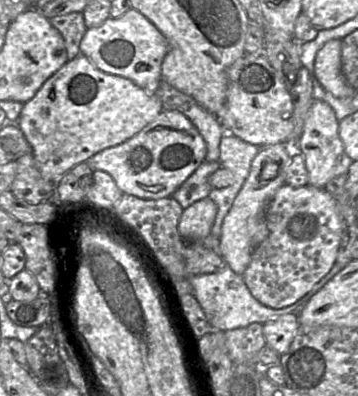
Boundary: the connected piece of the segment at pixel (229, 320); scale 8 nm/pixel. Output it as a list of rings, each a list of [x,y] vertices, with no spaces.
[[[335,262],[331,270],[307,294],[292,305],[280,309],[269,308],[256,300],[245,285],[242,276],[234,273],[226,265],[214,273],[192,276],[188,281],[192,287],[192,295],[201,306],[211,328],[213,330],[226,331],[246,327],[252,323],[264,324],[282,315],[293,313],[304,306],[341,269],[341,264]]]

